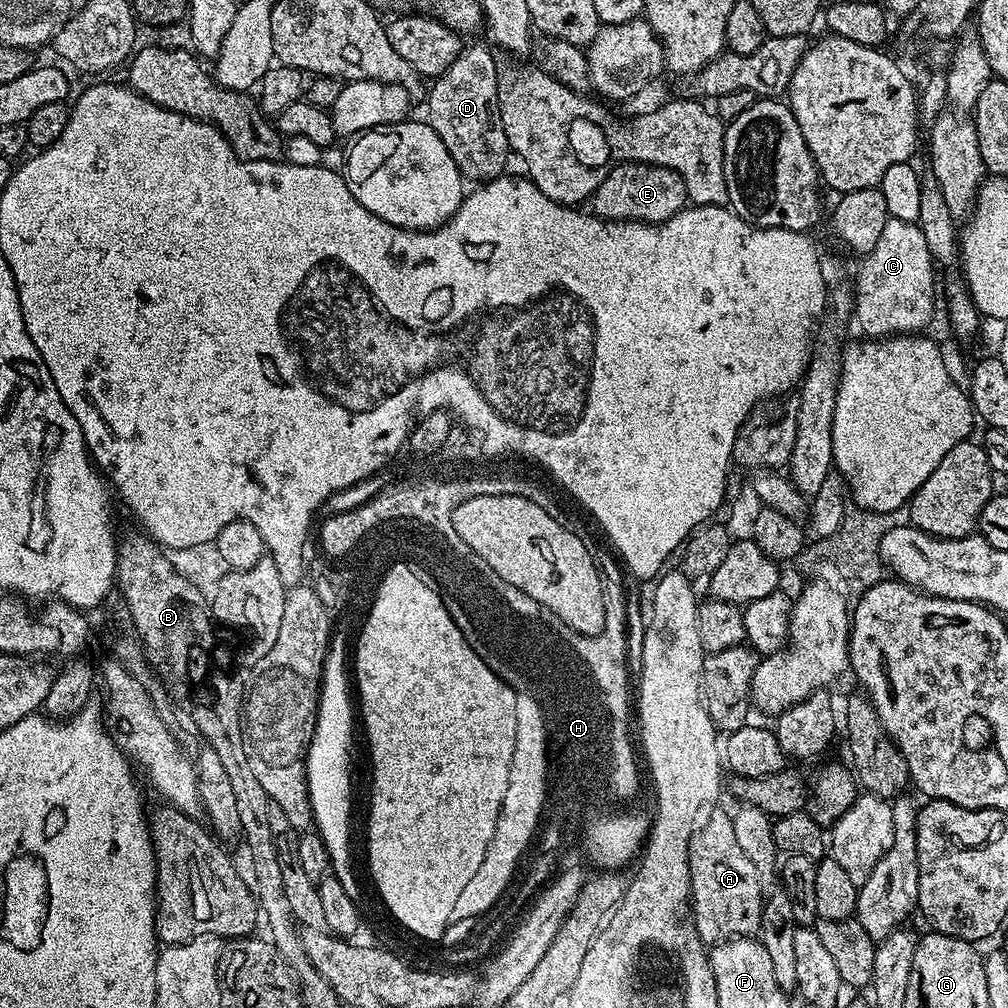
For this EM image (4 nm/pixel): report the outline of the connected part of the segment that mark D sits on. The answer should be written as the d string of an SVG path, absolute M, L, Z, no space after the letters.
M484 44L461 47L451 66L431 81L426 123L442 138L465 181L487 182L505 175L510 149L500 117L501 83L496 60Z

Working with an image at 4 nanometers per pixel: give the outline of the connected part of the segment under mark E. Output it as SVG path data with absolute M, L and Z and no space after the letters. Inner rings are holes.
M630 160L610 170L602 186L590 197L591 211L605 220L642 220L646 224L663 224L676 216L689 203L686 182L673 168L642 164Z

